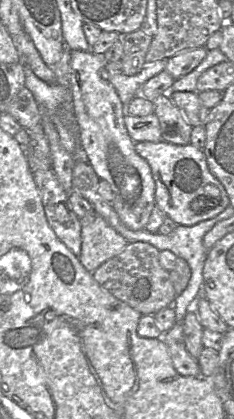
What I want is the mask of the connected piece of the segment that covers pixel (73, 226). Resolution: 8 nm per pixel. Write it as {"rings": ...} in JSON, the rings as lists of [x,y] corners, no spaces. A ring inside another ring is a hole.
{"rings":[[[52,169],[32,172],[34,182],[40,190],[42,204],[49,226],[56,236],[78,258],[81,252],[80,218],[68,202],[68,192],[63,188]]]}

